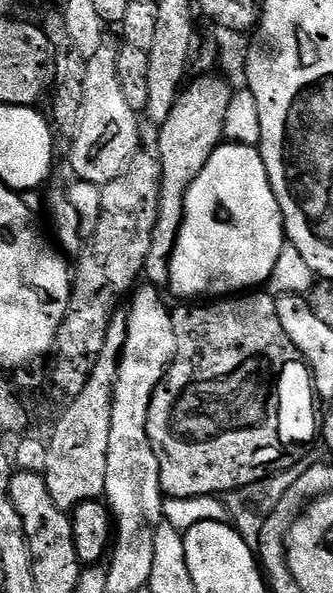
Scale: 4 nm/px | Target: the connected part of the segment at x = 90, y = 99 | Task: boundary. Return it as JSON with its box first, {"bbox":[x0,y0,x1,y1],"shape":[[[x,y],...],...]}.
{"bbox":[71,41,140,185],"shape":[[[105,41],[93,57],[86,60],[85,69],[85,97],[79,126],[73,132],[75,140],[71,143],[71,167],[75,170],[74,178],[89,183],[102,185],[113,181],[131,163],[131,158],[140,150],[139,147],[139,119],[140,116],[133,109],[129,109],[129,101],[125,101],[125,93],[121,93],[121,81],[117,73],[117,61],[121,50],[118,42]]]}

